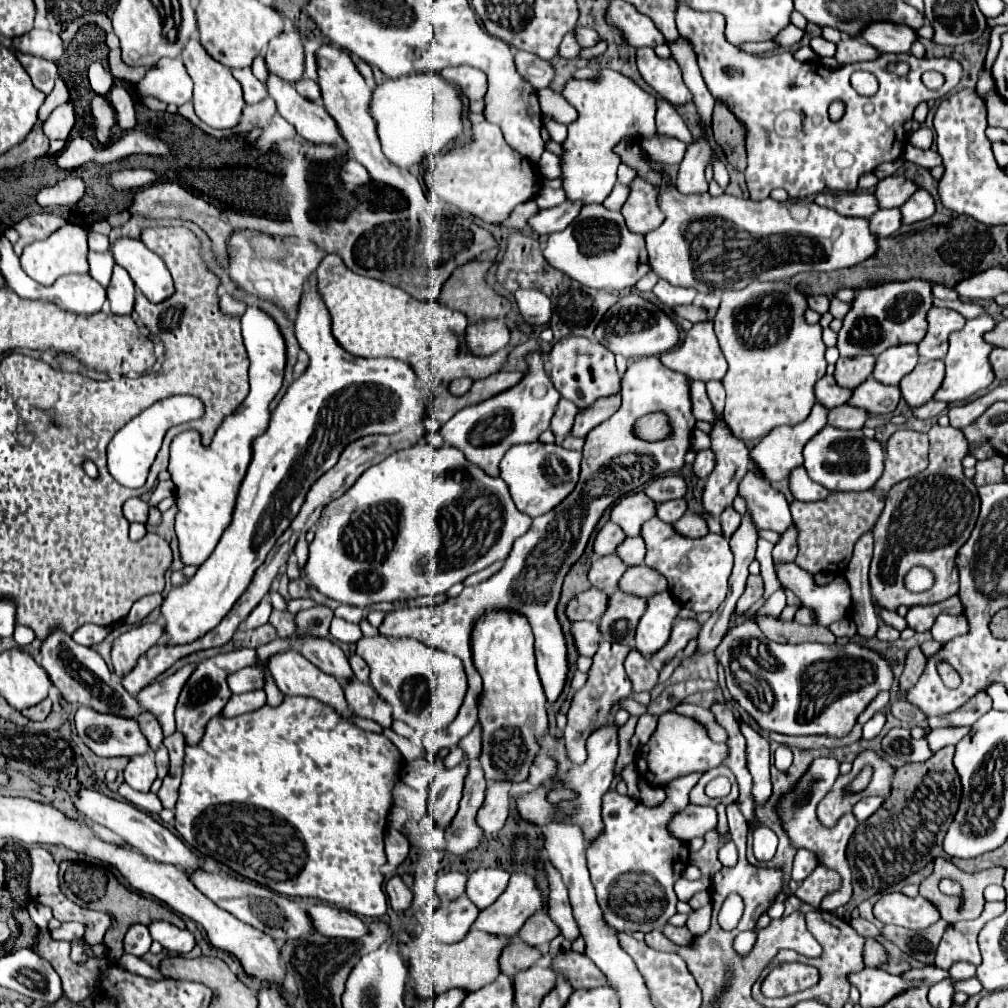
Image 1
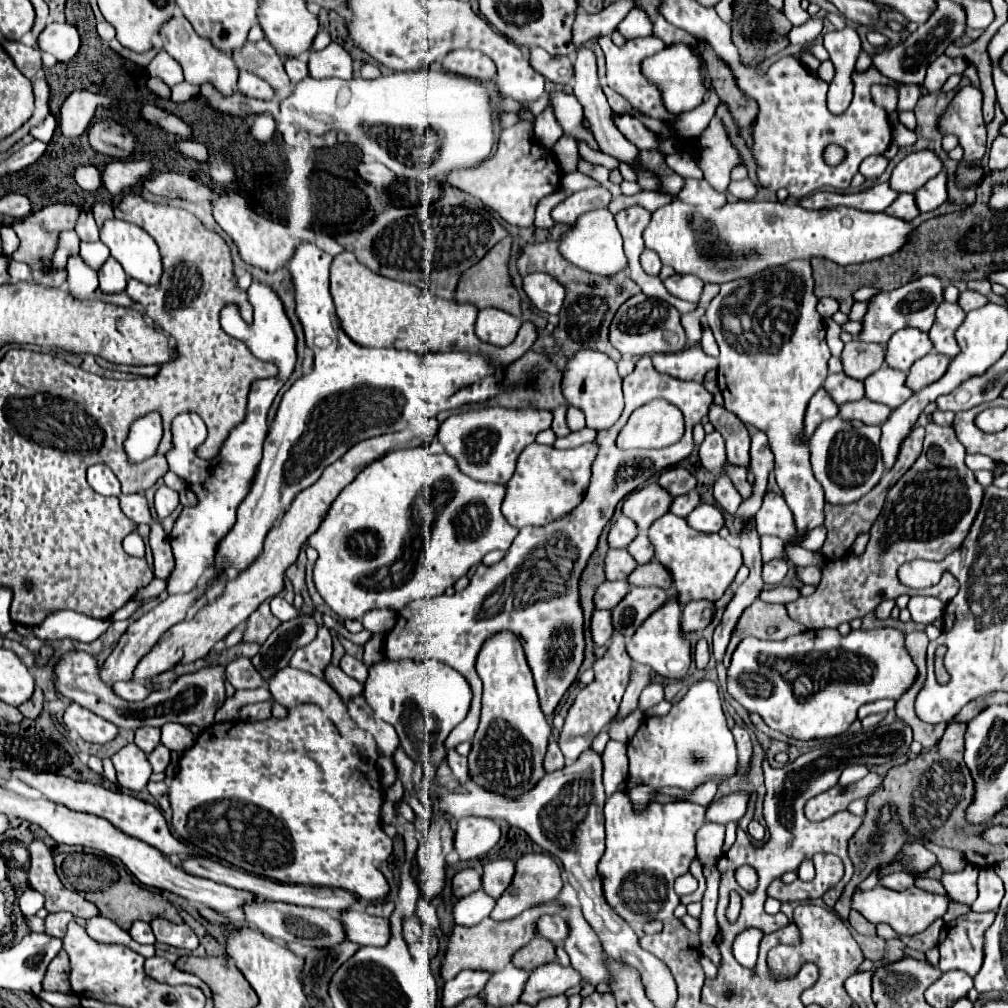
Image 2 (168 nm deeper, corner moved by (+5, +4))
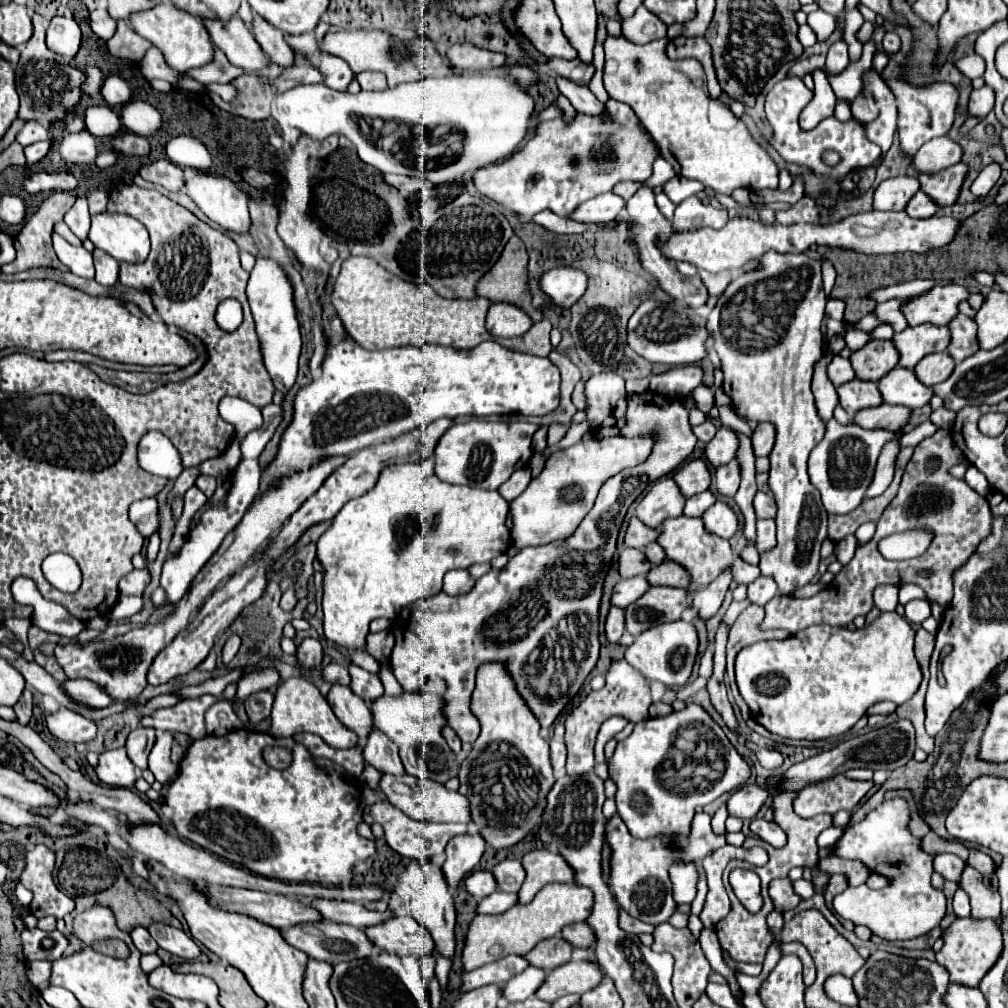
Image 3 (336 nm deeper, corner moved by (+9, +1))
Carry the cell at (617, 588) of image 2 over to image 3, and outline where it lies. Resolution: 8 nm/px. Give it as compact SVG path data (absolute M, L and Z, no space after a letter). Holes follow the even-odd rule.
M631 577L631 579L621 579L611 595L611 605L615 607L627 607L631 605L631 601L635 601L637 597L641 597L645 593L645 589L649 589L649 583L645 581L645 577Z

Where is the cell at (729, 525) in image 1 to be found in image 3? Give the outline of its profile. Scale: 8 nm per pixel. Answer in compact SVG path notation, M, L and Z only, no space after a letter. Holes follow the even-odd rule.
M733 459L731 463L721 465L715 471L715 477L717 477L717 491L723 497L731 499L737 493L737 489L739 489L739 465L737 465L737 461Z

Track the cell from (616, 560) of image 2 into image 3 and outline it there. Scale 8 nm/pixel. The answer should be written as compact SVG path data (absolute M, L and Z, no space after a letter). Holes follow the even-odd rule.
M623 549L619 553L619 575L621 579L635 577L635 575L645 575L653 565L643 557L643 551L639 549Z

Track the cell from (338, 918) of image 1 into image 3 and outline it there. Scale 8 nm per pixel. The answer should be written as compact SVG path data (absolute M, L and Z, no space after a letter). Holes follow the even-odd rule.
M391 917L385 919L379 925L371 925L363 929L373 945L377 945L381 951L389 951L395 955L413 955L413 957L425 957L431 955L435 943L427 929L423 929L413 917Z

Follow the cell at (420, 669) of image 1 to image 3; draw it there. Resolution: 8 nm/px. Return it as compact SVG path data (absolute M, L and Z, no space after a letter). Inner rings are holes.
M429 677L421 693L403 691L397 697L381 695L371 703L373 725L395 741L405 771L419 779L433 779L441 783L457 777L459 773L459 761L443 737L443 727L447 727L447 717L443 713L443 707L447 705L447 699L443 699L445 691L447 683L441 677Z

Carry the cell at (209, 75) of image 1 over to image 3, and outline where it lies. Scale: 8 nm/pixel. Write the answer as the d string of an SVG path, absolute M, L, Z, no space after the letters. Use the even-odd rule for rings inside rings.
M165 1L163 5L157 5L155 9L135 13L135 17L131 17L131 25L139 35L147 37L157 49L161 49L167 65L179 73L205 67L215 57L215 49L203 21L199 21L197 17L187 17L187 13L179 13L179 9L175 9L169 1Z

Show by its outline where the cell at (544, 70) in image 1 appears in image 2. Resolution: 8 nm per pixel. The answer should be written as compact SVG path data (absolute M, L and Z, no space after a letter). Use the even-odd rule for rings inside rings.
M533 48L529 62L539 74L555 84L569 84L573 78L573 62L569 56L551 56L543 48Z

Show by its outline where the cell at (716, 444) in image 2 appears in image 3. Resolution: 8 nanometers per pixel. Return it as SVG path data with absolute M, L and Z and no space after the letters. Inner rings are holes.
M721 427L717 435L705 445L705 457L713 467L719 467L735 457L735 449L737 449L735 433L727 427Z

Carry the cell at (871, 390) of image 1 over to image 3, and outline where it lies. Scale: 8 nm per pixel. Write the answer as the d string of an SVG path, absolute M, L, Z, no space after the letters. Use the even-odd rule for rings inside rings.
M895 367L877 381L883 403L903 405L909 409L919 409L929 403L931 389L927 389L911 369Z

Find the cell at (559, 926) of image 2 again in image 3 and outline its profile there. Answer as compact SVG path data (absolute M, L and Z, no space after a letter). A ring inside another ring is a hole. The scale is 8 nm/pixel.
M571 923L561 929L561 937L573 947L573 949L587 949L593 941L595 935L587 923Z

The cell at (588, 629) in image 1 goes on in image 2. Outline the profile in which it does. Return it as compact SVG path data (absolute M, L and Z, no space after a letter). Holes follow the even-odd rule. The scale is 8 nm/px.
M597 610L593 614L591 632L593 632L593 640L597 646L605 646L611 640L615 630L611 628L611 612L609 610Z

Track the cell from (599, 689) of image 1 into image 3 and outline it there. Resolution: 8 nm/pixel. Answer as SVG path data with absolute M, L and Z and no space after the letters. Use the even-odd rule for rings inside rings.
M625 659L613 661L607 675L605 675L605 687L599 691L589 693L565 719L565 745L567 745L567 773L569 775L579 775L579 773L589 773L593 771L595 757L593 757L593 745L597 731L605 719L611 715L621 715L629 719L631 723L639 723L649 717L647 709L653 703L649 683L647 679L633 669Z

